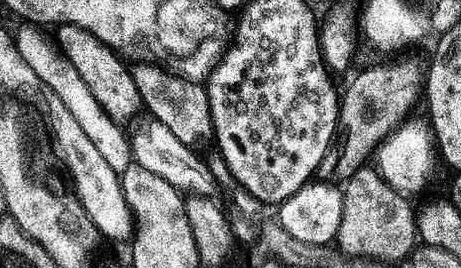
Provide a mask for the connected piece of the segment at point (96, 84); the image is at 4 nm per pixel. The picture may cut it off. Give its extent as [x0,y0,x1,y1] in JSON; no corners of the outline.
[56,25,142,122]

